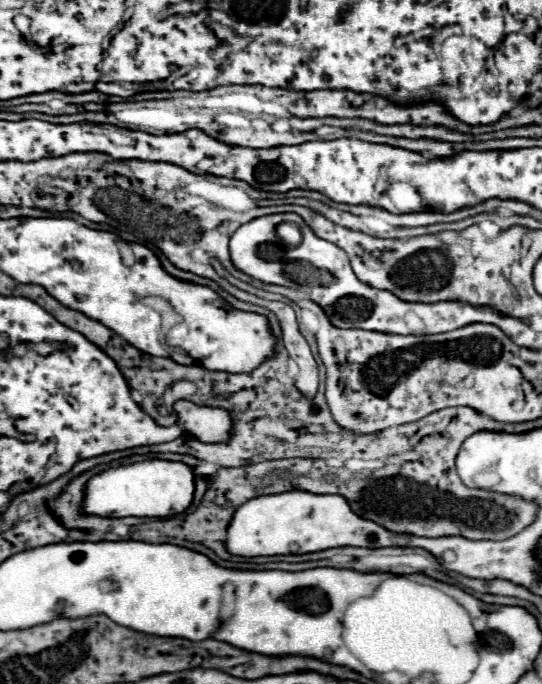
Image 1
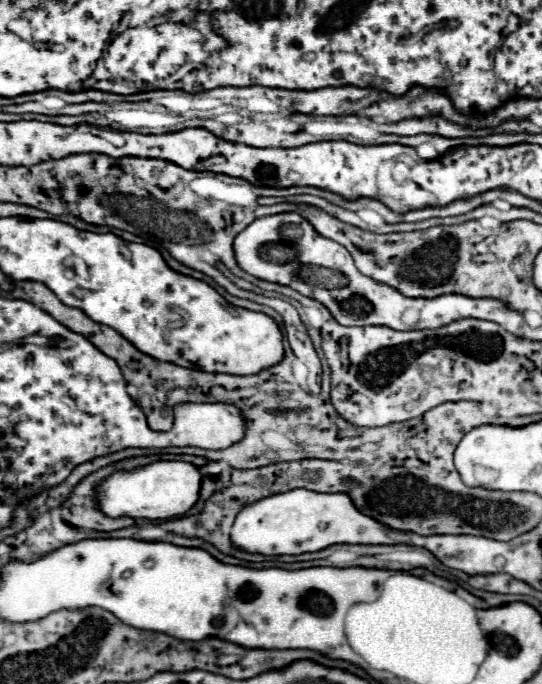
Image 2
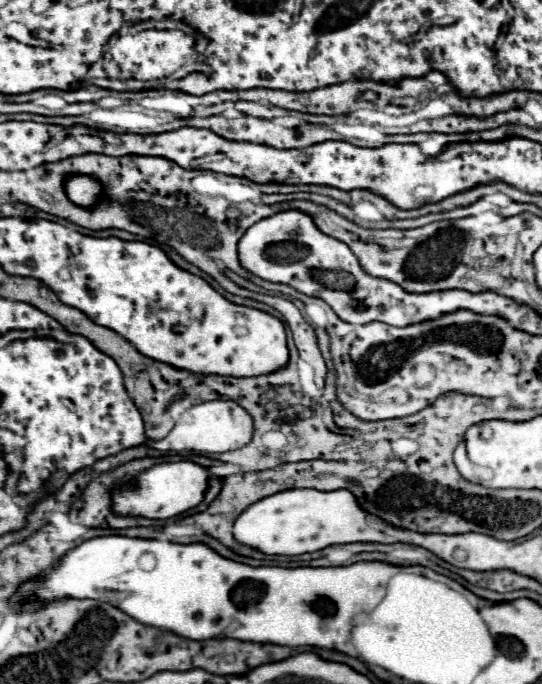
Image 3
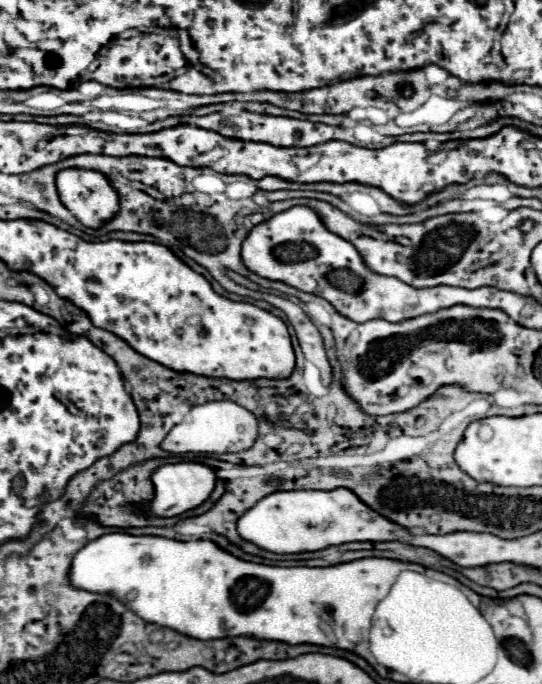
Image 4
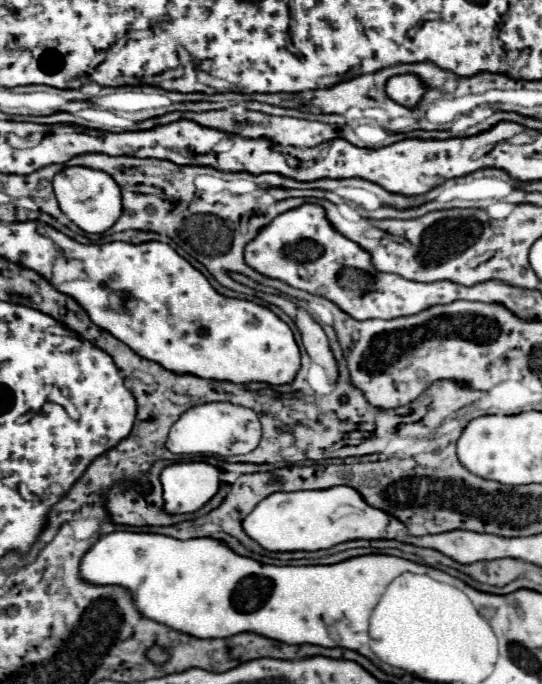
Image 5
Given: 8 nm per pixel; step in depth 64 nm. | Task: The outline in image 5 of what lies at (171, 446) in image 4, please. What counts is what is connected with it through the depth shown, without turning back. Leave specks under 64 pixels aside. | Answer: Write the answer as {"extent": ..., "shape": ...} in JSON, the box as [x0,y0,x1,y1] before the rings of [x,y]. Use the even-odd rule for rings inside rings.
{"extent":[166,402,262,456],"shape":[[[210,402],[186,410],[172,428],[166,448],[176,454],[234,456],[252,452],[262,440],[262,426],[254,410],[230,402]]]}

